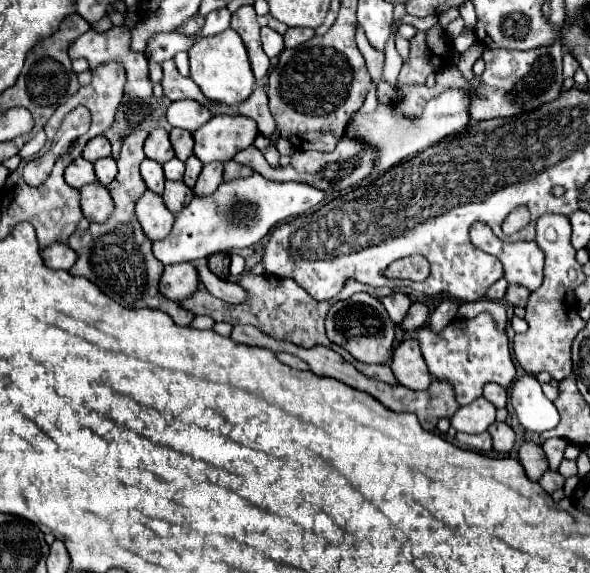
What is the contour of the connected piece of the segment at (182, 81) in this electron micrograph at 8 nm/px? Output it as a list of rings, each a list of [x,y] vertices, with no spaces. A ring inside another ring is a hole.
[[[173,59],[163,61],[161,67],[163,67],[163,81],[161,81],[161,85],[163,85],[165,97],[169,97],[171,101],[177,101],[177,99],[195,99],[199,103],[211,103],[201,93],[197,83],[193,83],[189,77],[181,77],[177,73],[177,67],[175,67]]]

